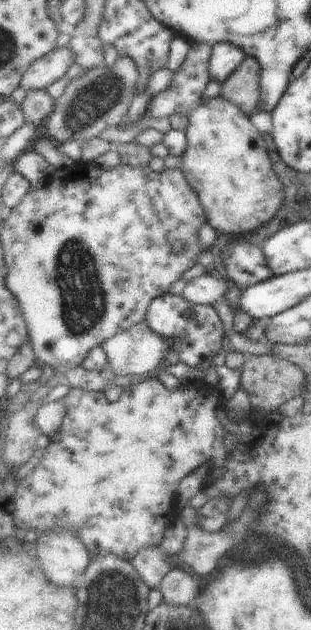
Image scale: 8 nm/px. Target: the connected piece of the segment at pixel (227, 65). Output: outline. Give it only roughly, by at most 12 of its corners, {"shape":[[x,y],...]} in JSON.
{"shape":[[234,43],[214,47],[210,68],[223,86],[248,58]]}

